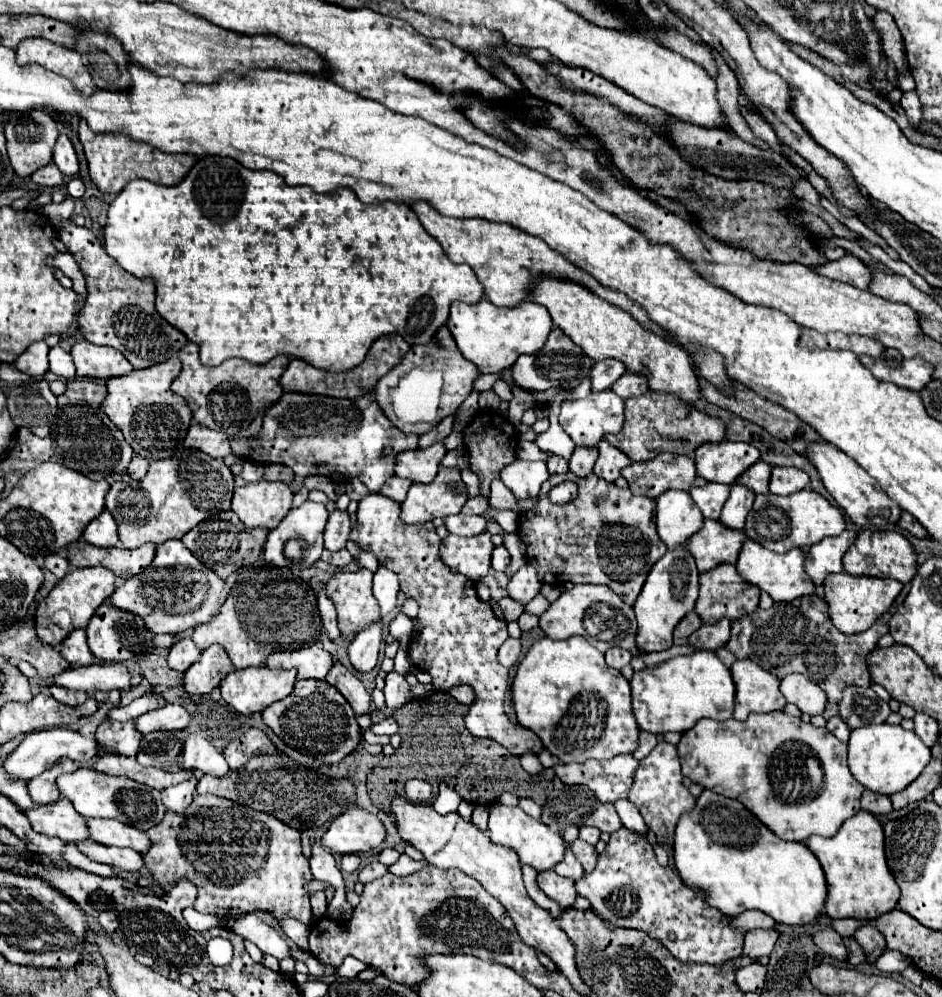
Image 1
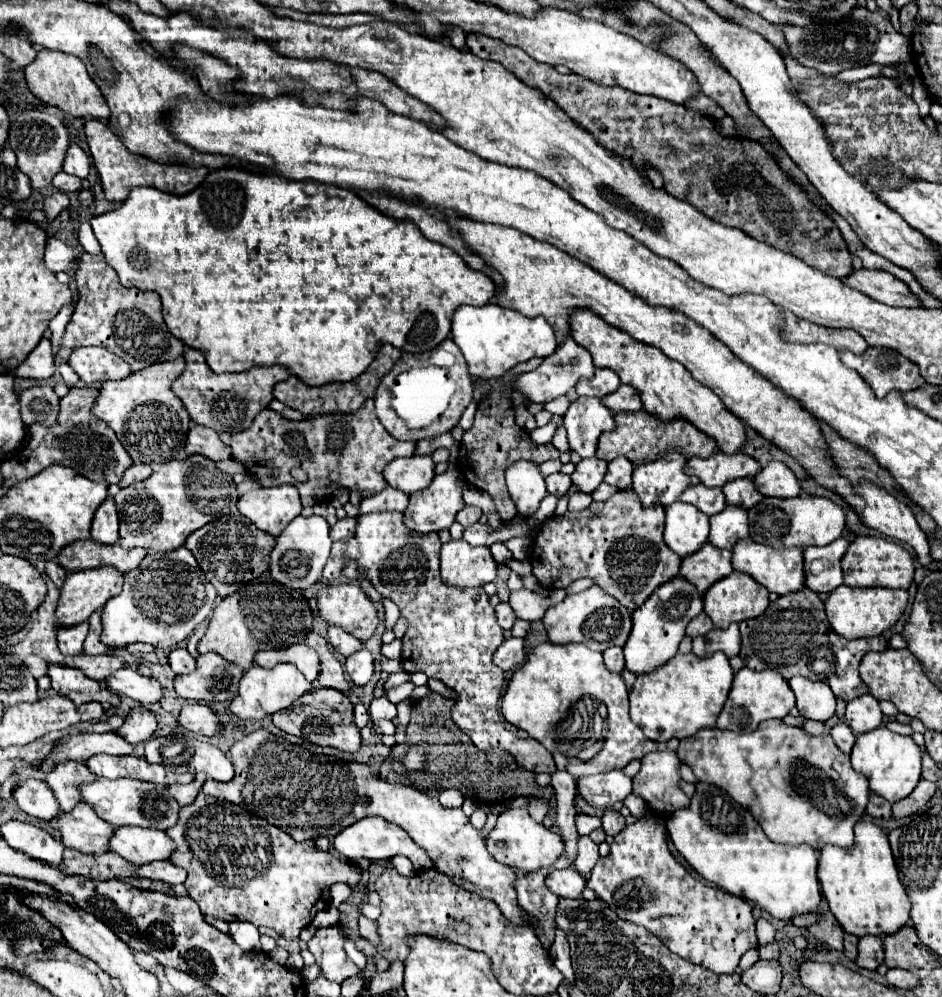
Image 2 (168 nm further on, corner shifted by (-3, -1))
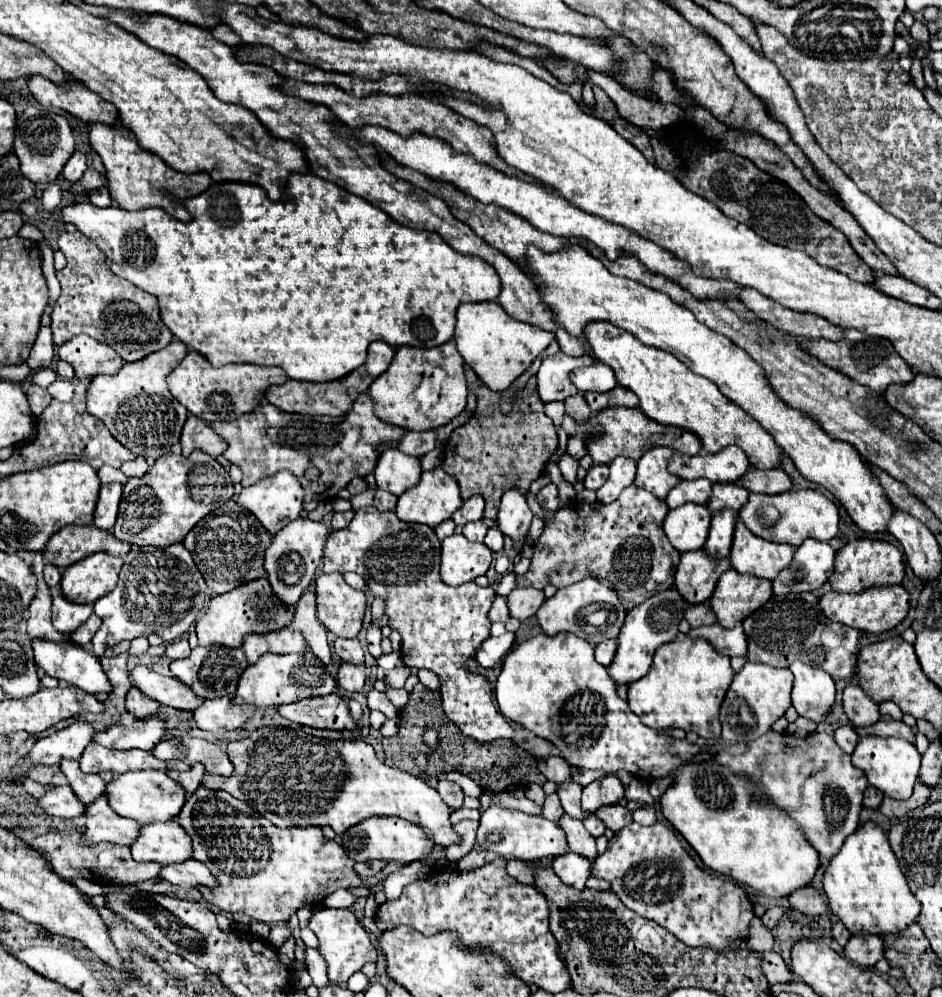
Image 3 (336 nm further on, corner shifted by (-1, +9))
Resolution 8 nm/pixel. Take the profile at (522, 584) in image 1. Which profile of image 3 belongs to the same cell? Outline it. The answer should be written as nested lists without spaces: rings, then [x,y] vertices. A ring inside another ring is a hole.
[[[516,586],[510,594],[508,594],[508,608],[510,608],[510,616],[518,618],[518,620],[526,620],[530,616],[536,614],[536,610],[540,608],[540,604],[546,600],[542,590],[536,590],[532,586],[524,588],[524,586]]]

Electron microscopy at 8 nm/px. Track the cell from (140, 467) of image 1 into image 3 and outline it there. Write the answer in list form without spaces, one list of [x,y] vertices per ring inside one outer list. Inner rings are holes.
[[[134,458],[134,460],[130,460],[130,462],[124,462],[124,464],[120,466],[120,470],[122,470],[128,478],[130,478],[130,476],[142,476],[142,474],[146,474],[148,464],[146,464],[144,458]]]

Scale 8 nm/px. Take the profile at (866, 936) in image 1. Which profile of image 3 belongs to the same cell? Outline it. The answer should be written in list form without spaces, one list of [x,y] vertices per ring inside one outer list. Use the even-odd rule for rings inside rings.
[[[854,934],[844,946],[846,958],[860,966],[874,966],[880,958],[884,958],[882,936],[876,934]]]

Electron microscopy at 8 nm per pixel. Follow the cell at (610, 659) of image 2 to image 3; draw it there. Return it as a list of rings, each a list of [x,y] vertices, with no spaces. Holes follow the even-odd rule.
[[[604,640],[596,646],[596,660],[602,664],[602,666],[610,666],[610,662],[614,660],[616,656],[616,648],[618,648],[618,642],[616,640]]]

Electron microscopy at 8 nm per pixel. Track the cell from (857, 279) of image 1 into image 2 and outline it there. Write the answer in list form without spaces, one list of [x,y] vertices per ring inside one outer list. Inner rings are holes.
[[[854,270],[846,280],[846,286],[882,302],[888,306],[906,306],[906,308],[920,308],[918,296],[910,292],[910,288],[882,270]]]

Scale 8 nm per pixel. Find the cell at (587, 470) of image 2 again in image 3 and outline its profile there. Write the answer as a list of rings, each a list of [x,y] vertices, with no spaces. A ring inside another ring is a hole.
[[[592,464],[586,472],[586,478],[584,478],[584,488],[590,488],[590,490],[598,490],[602,486],[602,482],[606,480],[606,474],[608,474],[608,466],[606,464]]]

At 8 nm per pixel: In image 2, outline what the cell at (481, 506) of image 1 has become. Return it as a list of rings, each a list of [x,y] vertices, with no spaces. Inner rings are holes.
[[[464,506],[464,508],[456,514],[456,522],[462,524],[464,528],[468,528],[468,526],[476,524],[476,522],[480,520],[480,516],[482,516],[482,510],[480,510],[480,508],[476,508],[476,506]]]

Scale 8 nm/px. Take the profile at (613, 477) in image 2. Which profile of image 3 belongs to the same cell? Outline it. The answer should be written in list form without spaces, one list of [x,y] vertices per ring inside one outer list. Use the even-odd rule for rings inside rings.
[[[626,456],[614,458],[614,462],[610,464],[610,476],[598,490],[598,502],[606,504],[614,502],[620,496],[620,492],[634,482],[634,474],[636,474],[636,462],[632,458]]]

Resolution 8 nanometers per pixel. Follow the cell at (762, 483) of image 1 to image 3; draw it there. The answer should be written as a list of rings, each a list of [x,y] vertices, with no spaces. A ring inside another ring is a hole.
[[[734,482],[714,484],[708,508],[710,510],[722,510],[722,506],[730,506],[732,510],[740,510],[746,504],[748,496],[750,496],[750,492]]]

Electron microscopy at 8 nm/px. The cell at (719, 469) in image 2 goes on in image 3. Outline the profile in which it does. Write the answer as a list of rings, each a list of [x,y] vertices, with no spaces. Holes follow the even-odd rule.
[[[726,446],[716,454],[696,454],[688,456],[682,452],[674,452],[670,460],[670,472],[684,478],[708,478],[710,482],[736,482],[750,468],[750,460],[738,446]]]

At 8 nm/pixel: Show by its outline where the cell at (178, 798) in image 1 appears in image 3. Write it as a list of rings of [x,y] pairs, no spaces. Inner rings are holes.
[[[194,764],[188,772],[176,772],[174,770],[174,772],[168,772],[168,776],[172,776],[172,780],[176,780],[186,790],[186,794],[190,796],[200,786],[200,780],[204,776],[204,766],[202,764]]]

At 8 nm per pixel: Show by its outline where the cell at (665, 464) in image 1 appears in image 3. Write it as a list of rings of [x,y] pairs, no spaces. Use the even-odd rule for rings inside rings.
[[[656,446],[656,448],[648,450],[638,460],[634,484],[638,488],[650,490],[652,494],[656,494],[656,498],[666,498],[668,490],[674,488],[676,482],[680,480],[678,476],[670,474],[670,470],[668,470],[670,458],[672,458],[672,450],[668,446]]]

